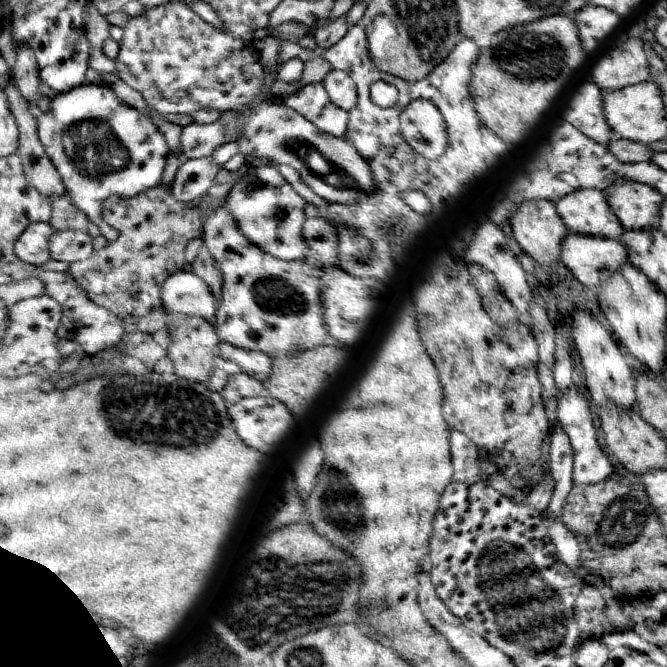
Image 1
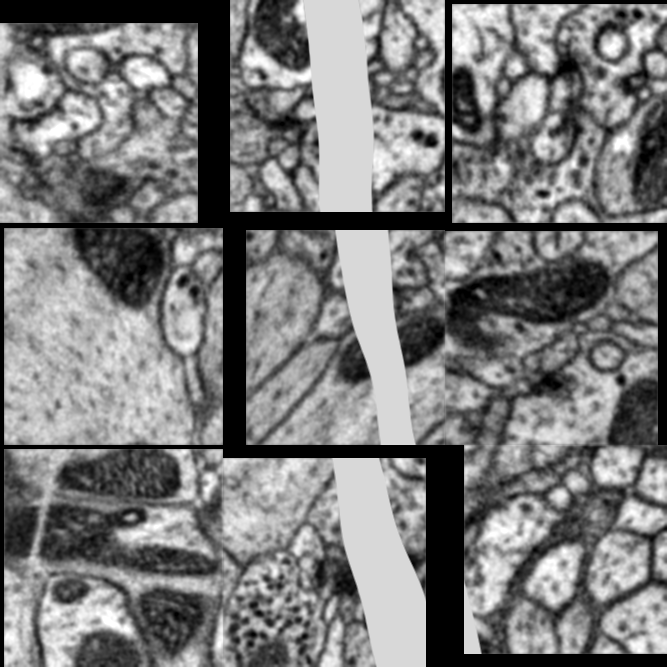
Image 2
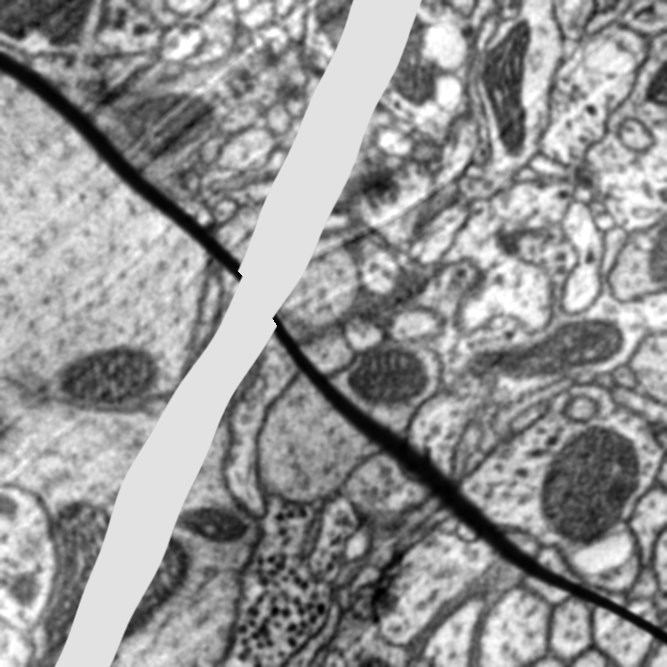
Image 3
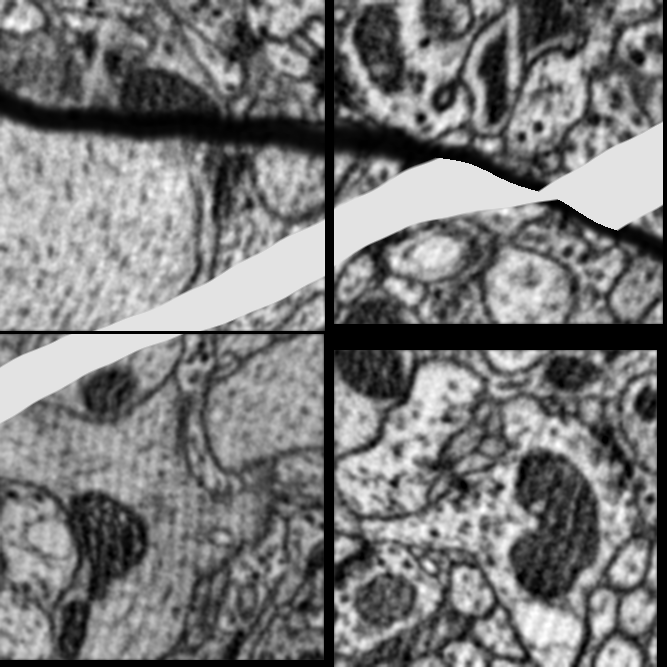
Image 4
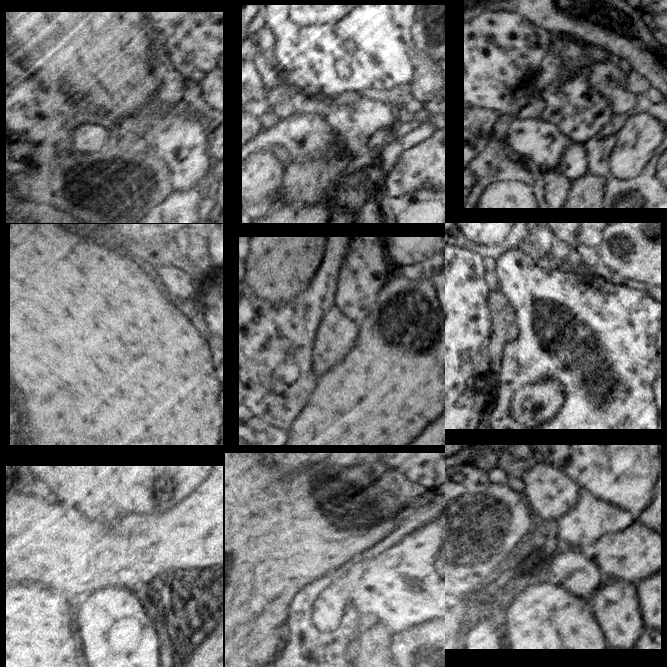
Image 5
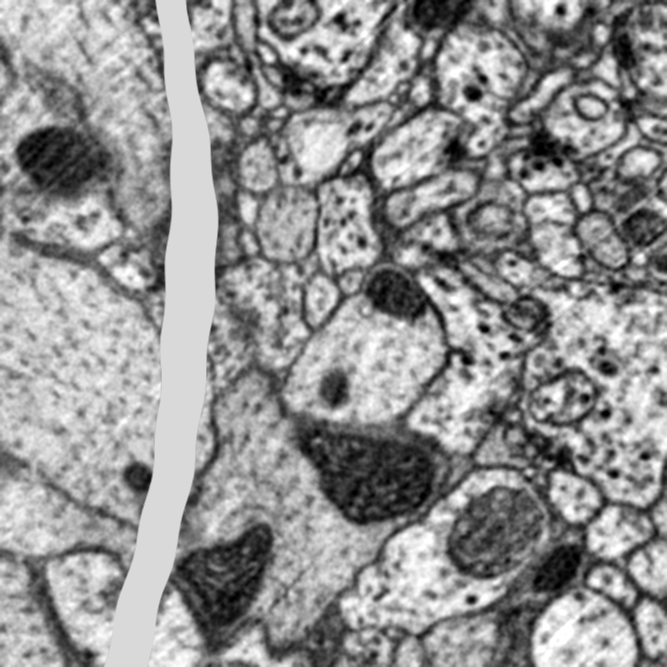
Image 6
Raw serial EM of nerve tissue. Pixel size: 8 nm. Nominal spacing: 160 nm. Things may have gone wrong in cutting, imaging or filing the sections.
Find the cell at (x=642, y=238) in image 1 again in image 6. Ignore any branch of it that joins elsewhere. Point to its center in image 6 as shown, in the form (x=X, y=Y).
(x=652, y=619)

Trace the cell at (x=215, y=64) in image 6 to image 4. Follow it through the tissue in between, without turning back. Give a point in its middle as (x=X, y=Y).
(x=284, y=58)

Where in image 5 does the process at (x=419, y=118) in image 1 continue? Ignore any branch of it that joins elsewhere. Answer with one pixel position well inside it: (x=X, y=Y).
(x=534, y=138)

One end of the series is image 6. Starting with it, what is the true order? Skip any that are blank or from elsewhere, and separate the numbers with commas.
6, 5, 4, 3, 2, 1

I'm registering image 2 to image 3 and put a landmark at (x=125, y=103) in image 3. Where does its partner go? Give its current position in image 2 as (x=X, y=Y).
(x=45, y=169)

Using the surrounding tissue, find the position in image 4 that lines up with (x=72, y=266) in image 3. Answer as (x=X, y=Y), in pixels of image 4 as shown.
(x=68, y=228)

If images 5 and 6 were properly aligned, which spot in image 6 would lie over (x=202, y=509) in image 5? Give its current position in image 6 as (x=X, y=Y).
(x=207, y=485)

